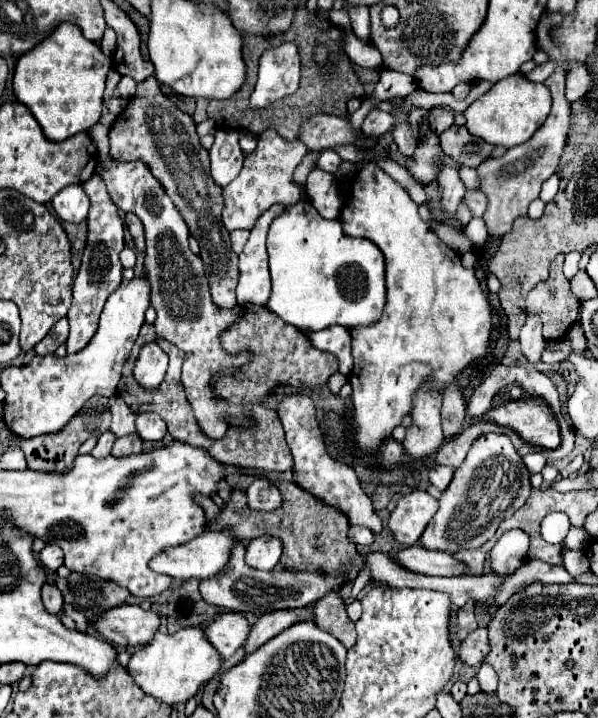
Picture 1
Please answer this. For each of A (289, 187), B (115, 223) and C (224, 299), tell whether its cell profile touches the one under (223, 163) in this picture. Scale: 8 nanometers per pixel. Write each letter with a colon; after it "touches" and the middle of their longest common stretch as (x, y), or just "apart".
A: touches (239, 171)
B: apart
C: touches (210, 171)

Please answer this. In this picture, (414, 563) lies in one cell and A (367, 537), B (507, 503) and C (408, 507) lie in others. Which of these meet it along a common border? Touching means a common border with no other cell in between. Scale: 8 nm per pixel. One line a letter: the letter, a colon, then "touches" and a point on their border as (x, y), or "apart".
A: apart
B: touches (434, 549)
C: touches (408, 546)

